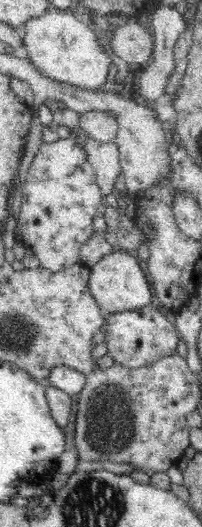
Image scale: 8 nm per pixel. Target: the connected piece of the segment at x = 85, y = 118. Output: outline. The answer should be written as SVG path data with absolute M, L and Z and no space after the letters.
M90 110L79 114L79 132L99 142L113 143L117 136L117 120L107 111Z

